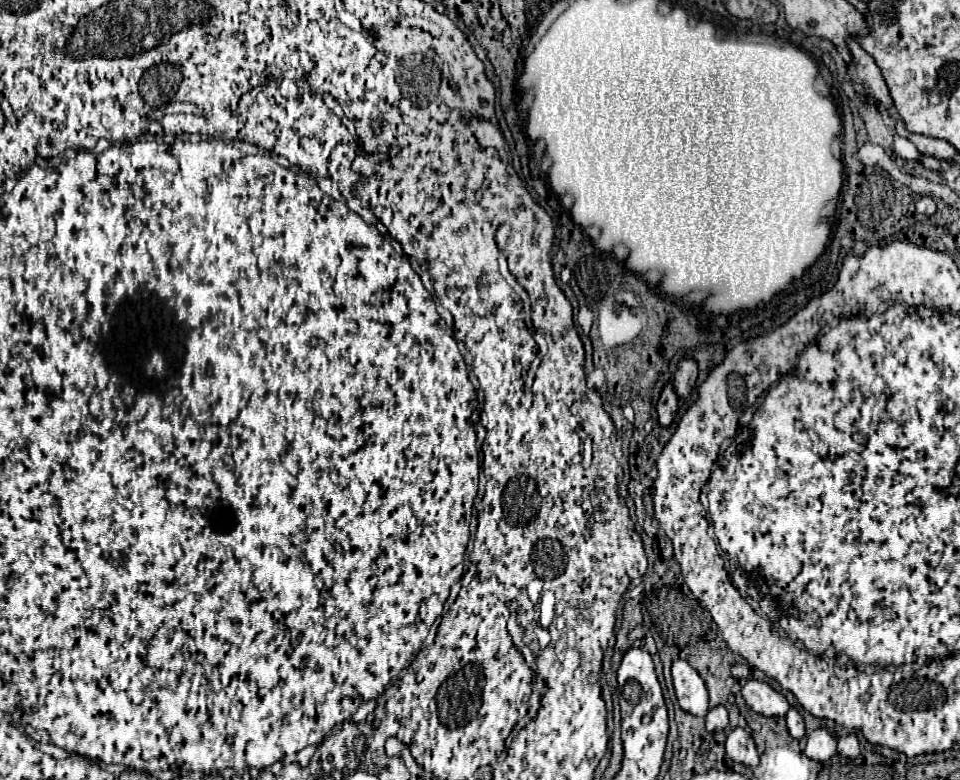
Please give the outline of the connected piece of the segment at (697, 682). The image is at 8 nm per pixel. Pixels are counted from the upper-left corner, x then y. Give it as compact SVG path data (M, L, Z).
M681 659L673 661L671 673L673 673L675 693L677 693L681 709L691 715L701 715L701 717L707 715L709 695L699 673L687 661L681 661Z

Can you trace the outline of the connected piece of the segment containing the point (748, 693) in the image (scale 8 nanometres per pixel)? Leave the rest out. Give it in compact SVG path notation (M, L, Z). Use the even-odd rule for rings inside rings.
M749 679L743 687L743 697L753 711L765 717L785 717L785 713L789 711L787 699L765 681Z

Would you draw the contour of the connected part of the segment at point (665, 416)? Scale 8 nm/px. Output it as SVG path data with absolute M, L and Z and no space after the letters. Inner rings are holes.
M667 383L663 387L663 393L659 397L659 403L657 403L657 413L659 413L659 423L663 427L669 427L675 419L675 413L677 413L677 403L679 403L679 397L673 389L671 383Z

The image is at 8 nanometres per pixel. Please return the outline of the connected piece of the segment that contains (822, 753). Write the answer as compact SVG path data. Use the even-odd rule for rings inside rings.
M819 727L807 735L805 755L815 761L829 761L837 753L837 737L833 737L825 727Z

